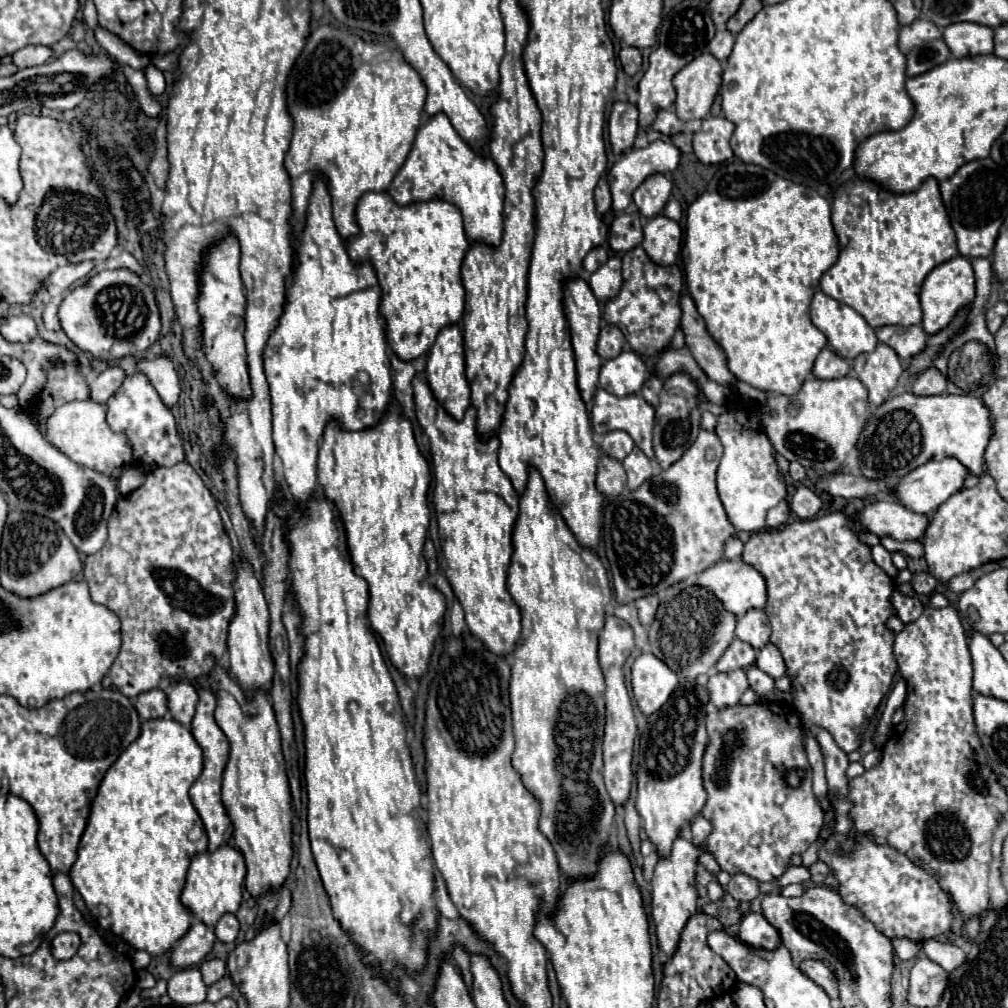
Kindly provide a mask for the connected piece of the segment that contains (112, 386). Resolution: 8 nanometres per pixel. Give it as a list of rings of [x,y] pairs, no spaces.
[[[110,367],[102,371],[94,379],[90,379],[90,399],[96,403],[106,403],[108,397],[120,387],[124,377],[126,377],[124,371],[118,367]]]

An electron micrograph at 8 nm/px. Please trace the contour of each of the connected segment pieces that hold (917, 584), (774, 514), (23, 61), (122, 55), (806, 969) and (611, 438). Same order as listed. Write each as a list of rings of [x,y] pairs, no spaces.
[[[916,571],[912,575],[910,583],[912,583],[916,595],[932,595],[940,581],[936,581],[936,577],[930,571]]]
[[[780,501],[774,509],[768,511],[768,517],[766,517],[766,523],[770,529],[778,529],[782,525],[786,525],[790,519],[790,507],[788,507],[788,501]]]
[[[29,45],[20,51],[12,54],[12,61],[18,67],[23,69],[27,67],[44,65],[52,57],[50,47],[44,45]]]
[[[100,25],[94,29],[94,35],[98,39],[98,43],[118,61],[118,63],[126,63],[130,65],[132,69],[144,69],[146,63],[148,63],[148,57],[146,55],[140,55],[136,53],[132,47],[128,47],[126,43],[122,43],[116,35],[112,35],[110,31],[102,29]]]
[[[806,959],[800,963],[800,971],[810,977],[814,983],[818,983],[830,999],[836,999],[838,997],[838,983],[836,983],[836,977],[834,973],[822,963],[822,961],[816,961],[816,959]]]
[[[610,431],[602,437],[602,449],[612,455],[614,459],[622,461],[632,449],[634,449],[634,441],[628,433],[624,431]]]

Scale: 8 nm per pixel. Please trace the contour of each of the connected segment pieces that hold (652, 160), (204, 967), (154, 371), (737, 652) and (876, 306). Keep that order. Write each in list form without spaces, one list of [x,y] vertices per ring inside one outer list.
[[[662,139],[650,143],[642,149],[626,151],[620,161],[614,163],[608,183],[612,191],[612,209],[624,211],[630,201],[634,189],[652,173],[672,173],[680,163],[680,149]]]
[[[208,959],[208,961],[200,963],[200,971],[202,971],[204,983],[212,985],[226,975],[226,963],[220,961],[220,959]]]
[[[158,355],[154,359],[140,359],[136,363],[136,369],[150,379],[150,383],[154,385],[154,389],[158,391],[166,407],[172,407],[178,401],[180,381],[178,381],[178,375],[174,371],[170,357]]]
[[[734,639],[728,649],[724,651],[724,655],[718,659],[716,669],[718,671],[732,671],[732,669],[746,669],[754,663],[756,659],[756,651],[752,649],[752,645]]]
[[[852,177],[834,191],[832,225],[840,243],[838,261],[822,275],[819,287],[828,297],[858,311],[870,327],[882,325],[920,325],[920,287],[924,277],[940,263],[958,255],[956,237],[950,227],[946,207],[940,197],[938,181],[926,179],[918,191],[894,193],[866,177]]]

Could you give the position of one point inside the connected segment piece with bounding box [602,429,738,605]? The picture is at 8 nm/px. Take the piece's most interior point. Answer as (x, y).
(674, 526)

